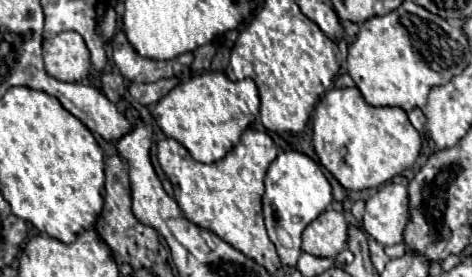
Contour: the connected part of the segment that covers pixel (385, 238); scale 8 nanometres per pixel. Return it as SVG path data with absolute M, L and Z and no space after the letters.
M389 182L381 186L365 206L363 230L381 246L403 242L403 232L409 222L409 194L403 184Z

